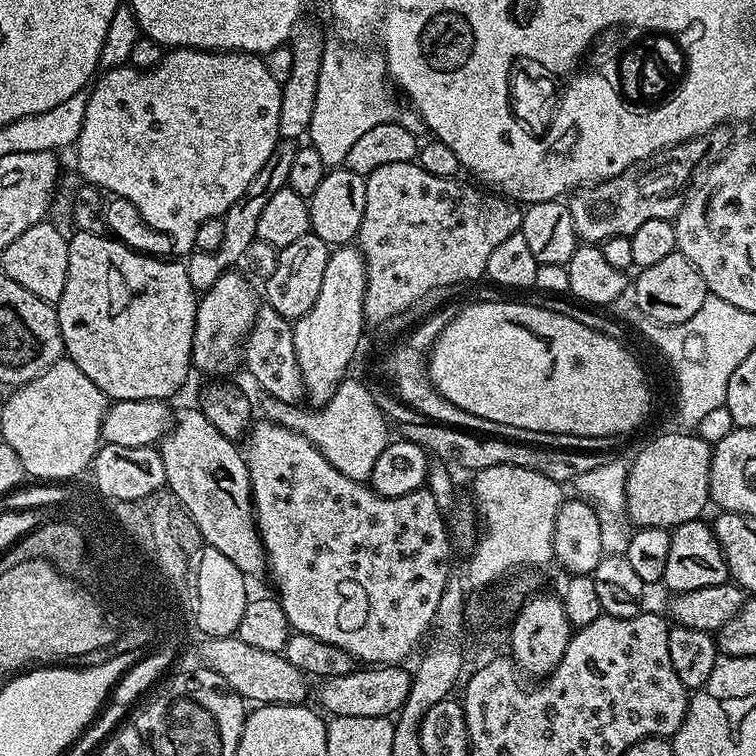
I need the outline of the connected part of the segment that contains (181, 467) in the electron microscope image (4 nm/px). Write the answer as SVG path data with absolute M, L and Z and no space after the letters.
M199 407L184 408L181 412L177 411L174 416L174 423L171 429L164 435L163 440L158 445L158 451L162 458L162 466L166 466L166 488L173 496L180 500L181 506L189 512L190 518L197 524L200 531L202 541L207 547L218 550L218 554L226 554L226 558L230 558L230 562L234 562L234 566L238 566L238 570L242 570L245 577L253 578L261 571L262 573L266 568L266 557L264 555L264 544L260 540L260 533L256 531L256 513L252 507L252 483L248 477L248 463L244 461L244 453L231 439L223 436L206 418L206 414L201 412Z

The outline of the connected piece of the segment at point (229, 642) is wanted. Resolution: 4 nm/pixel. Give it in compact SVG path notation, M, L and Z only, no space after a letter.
M239 635L216 636L203 641L205 663L218 673L245 701L265 704L304 704L308 696L309 677L302 669L292 665L278 652L258 650L258 646L246 646Z

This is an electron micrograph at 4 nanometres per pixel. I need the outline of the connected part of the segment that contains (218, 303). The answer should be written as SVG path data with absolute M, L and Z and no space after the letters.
M232 270L225 272L208 292L203 293L197 303L194 338L192 339L192 362L198 372L200 370L212 376L210 378L226 378L229 377L226 375L236 368L239 369L242 358L240 347L256 322L257 310L260 307L251 284L244 277L234 273L235 271Z

